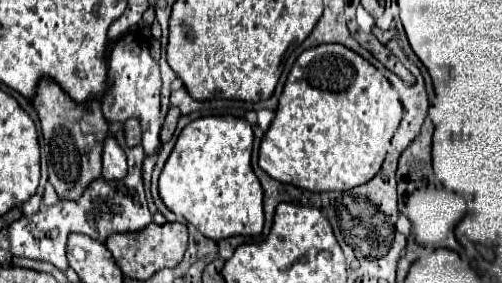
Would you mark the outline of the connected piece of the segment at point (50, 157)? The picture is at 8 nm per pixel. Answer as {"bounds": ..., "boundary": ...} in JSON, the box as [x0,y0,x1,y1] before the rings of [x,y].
{"bounds":[33,82,109,200],"boundary":[[[39,82],[37,94],[33,98],[33,106],[39,114],[41,132],[43,132],[43,148],[49,164],[49,182],[53,184],[59,198],[77,200],[85,192],[85,188],[101,176],[101,150],[103,140],[109,132],[107,120],[103,118],[99,102],[85,106],[75,104],[55,82]]]}

